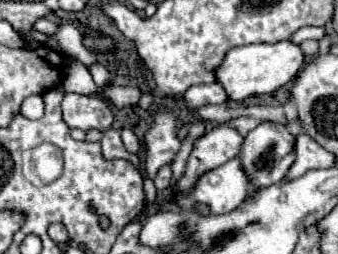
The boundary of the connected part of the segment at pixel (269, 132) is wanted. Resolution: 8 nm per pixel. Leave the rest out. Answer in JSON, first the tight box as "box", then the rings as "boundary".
{"box":[239,122,295,190],"boundary":[[[261,122],[255,130],[251,130],[241,146],[239,152],[241,166],[251,182],[251,190],[267,188],[269,184],[277,184],[285,178],[291,164],[295,162],[295,136],[289,132],[285,124],[277,122]]]}

